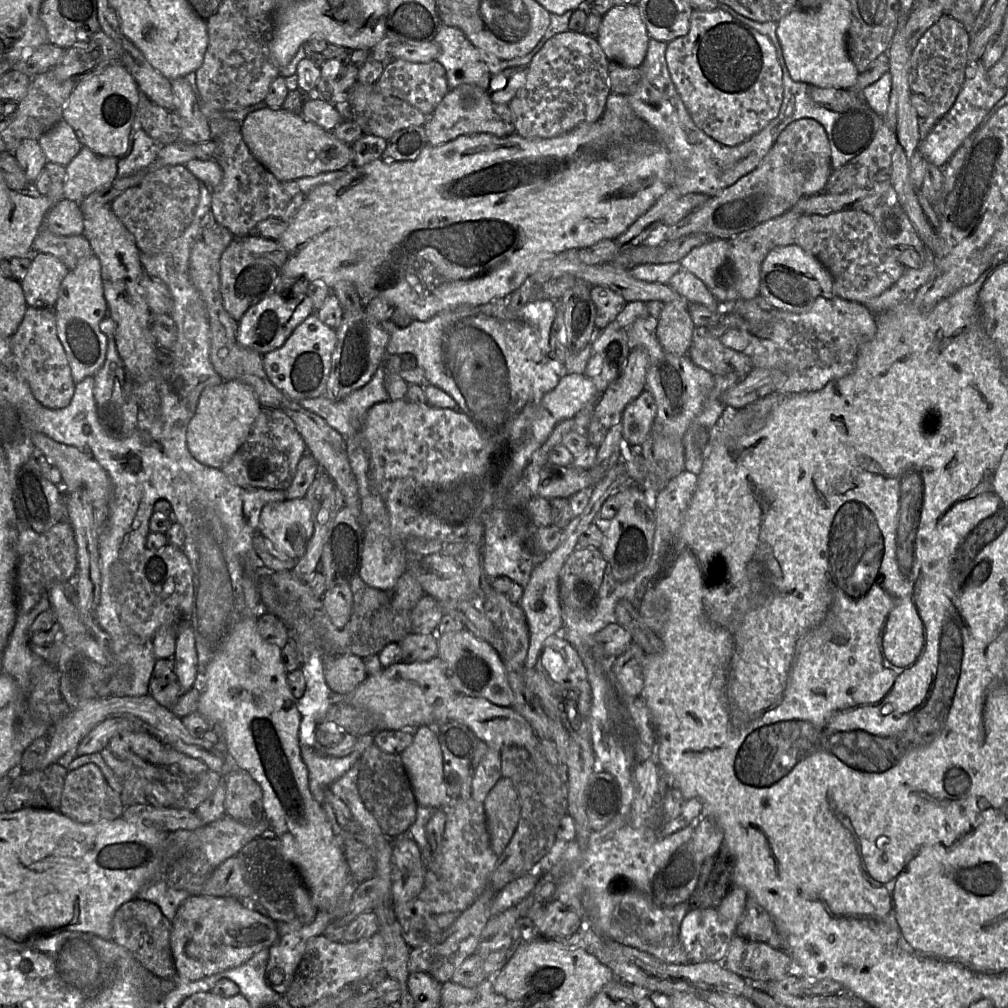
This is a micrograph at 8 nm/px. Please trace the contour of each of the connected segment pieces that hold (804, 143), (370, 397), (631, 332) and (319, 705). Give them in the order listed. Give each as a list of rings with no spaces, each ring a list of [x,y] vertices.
[[[800,119],[789,124],[775,144],[752,172],[740,178],[719,194],[680,220],[663,228],[661,240],[676,240],[692,233],[731,239],[758,224],[767,222],[792,208],[803,197],[804,183],[821,167],[830,164],[830,145],[824,127],[813,119]]]
[[[379,366],[371,379],[341,401],[332,401],[322,395],[298,401],[306,410],[323,418],[343,437],[352,429],[360,428],[366,413],[376,404],[388,401],[384,386],[386,369]]]
[[[650,315],[639,318],[627,328],[629,347],[630,349],[642,348],[649,356],[645,389],[652,393],[657,404],[653,430],[663,435],[683,439],[713,387],[714,375],[696,365],[688,355],[676,356],[666,352],[658,341],[656,328],[656,318]]]
[[[311,654],[300,669],[306,682],[303,696],[296,701],[297,709],[302,716],[299,731],[300,745],[302,743],[316,745],[315,732],[334,693],[325,681],[323,657],[320,654]]]

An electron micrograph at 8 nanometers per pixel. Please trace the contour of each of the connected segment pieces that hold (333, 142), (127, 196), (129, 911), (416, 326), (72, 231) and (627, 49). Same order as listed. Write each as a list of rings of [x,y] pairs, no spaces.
[[[265,107],[249,113],[241,123],[241,133],[252,155],[280,182],[353,166],[350,145],[337,139],[333,132],[307,121],[302,114],[283,108]]]
[[[164,165],[150,170],[141,182],[115,198],[110,207],[134,237],[140,252],[162,253],[192,221],[199,200],[200,180],[184,165]]]
[[[134,899],[123,904],[115,912],[112,920],[112,929],[109,939],[115,942],[116,944],[124,947],[127,951],[129,951],[131,955],[153,975],[162,980],[175,980],[176,984],[178,978],[176,976],[176,970],[171,954],[170,933],[171,922],[162,915],[161,911],[156,905],[146,901]]]
[[[507,298],[500,301],[491,301],[480,305],[459,305],[449,310],[442,311],[427,321],[413,320],[406,327],[397,326],[391,319],[382,322],[382,327],[389,334],[389,341],[386,346],[386,354],[395,355],[410,353],[416,357],[418,367],[423,369],[430,384],[433,384],[448,393],[458,405],[458,409],[466,414],[474,423],[479,433],[488,440],[502,444],[505,437],[505,430],[522,409],[531,402],[538,402],[547,392],[552,391],[560,380],[560,367],[550,357],[550,333],[556,317],[557,304],[552,299],[531,299],[519,309],[509,309],[506,305]]]
[[[62,199],[45,217],[46,226],[56,235],[78,236],[83,234],[83,213],[79,203]]]
[[[623,5],[602,16],[596,41],[609,61],[639,67],[647,55],[649,39],[638,5]]]

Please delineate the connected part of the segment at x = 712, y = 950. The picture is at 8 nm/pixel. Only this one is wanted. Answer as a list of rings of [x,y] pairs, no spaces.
[[[691,908],[680,929],[690,963],[722,962],[734,935],[733,929],[720,920],[717,908]]]

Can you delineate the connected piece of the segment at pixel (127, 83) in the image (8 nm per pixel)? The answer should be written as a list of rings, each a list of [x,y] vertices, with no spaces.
[[[111,63],[76,82],[62,118],[74,130],[81,146],[100,155],[119,158],[127,147],[139,95],[139,88],[126,68],[121,63]]]

